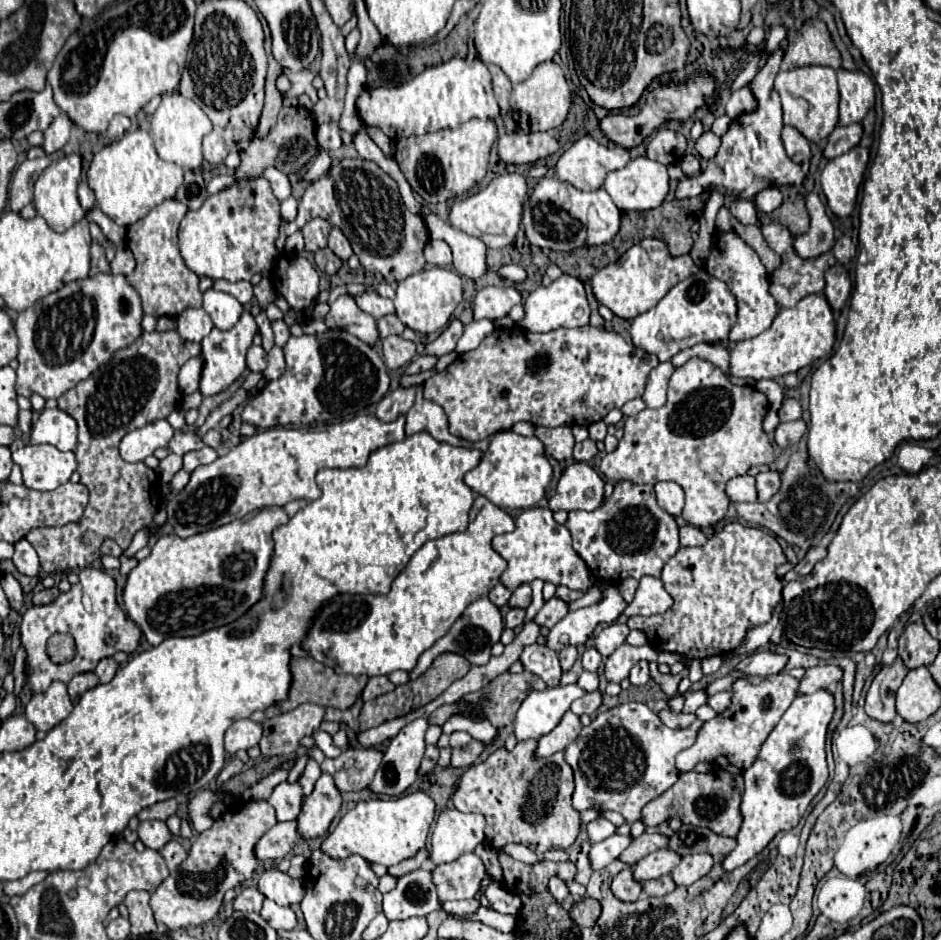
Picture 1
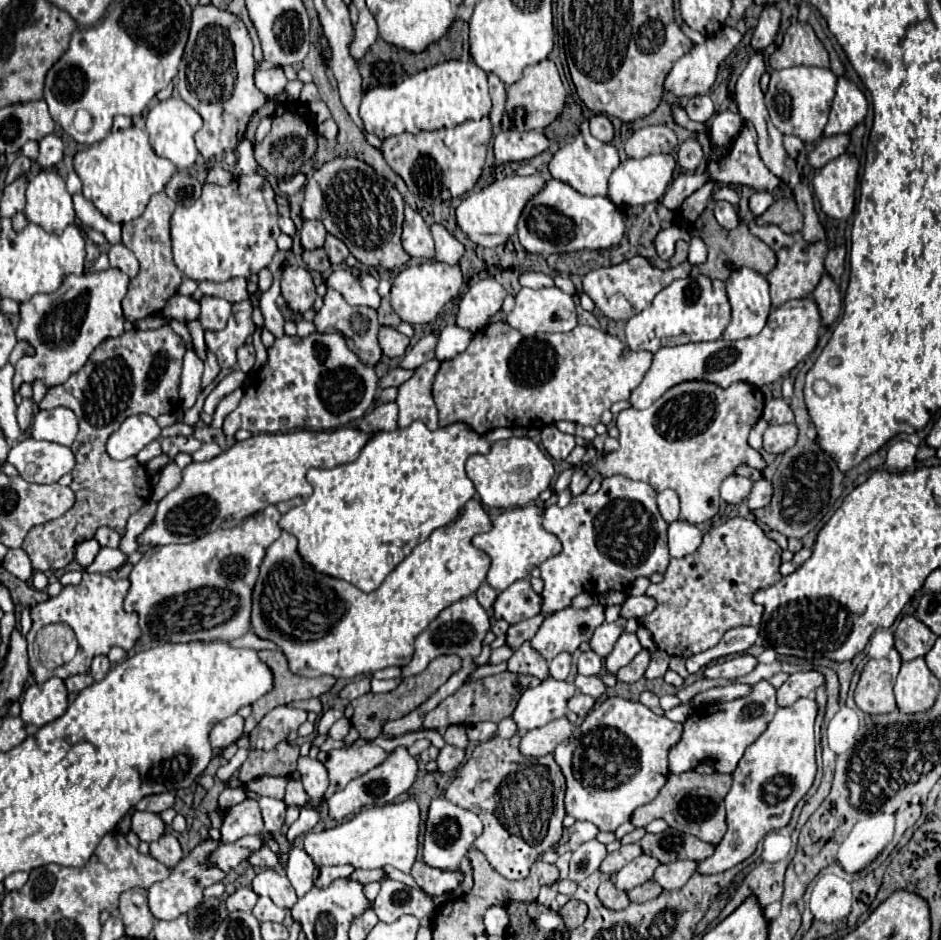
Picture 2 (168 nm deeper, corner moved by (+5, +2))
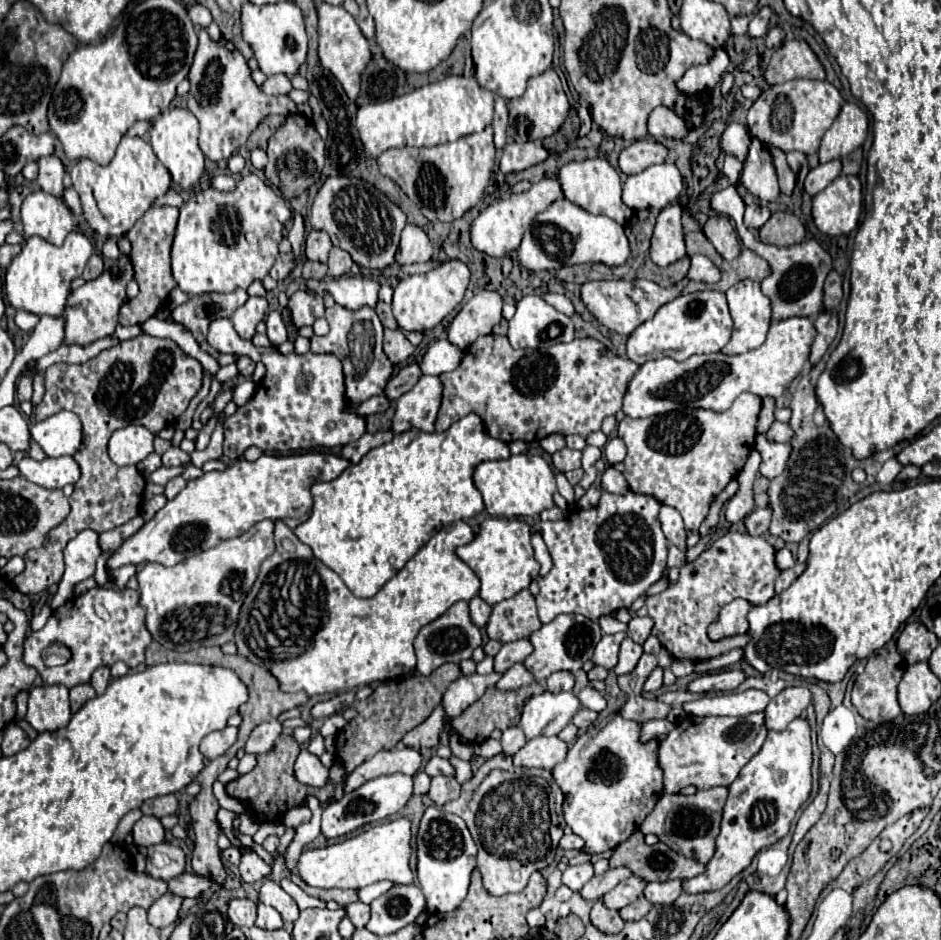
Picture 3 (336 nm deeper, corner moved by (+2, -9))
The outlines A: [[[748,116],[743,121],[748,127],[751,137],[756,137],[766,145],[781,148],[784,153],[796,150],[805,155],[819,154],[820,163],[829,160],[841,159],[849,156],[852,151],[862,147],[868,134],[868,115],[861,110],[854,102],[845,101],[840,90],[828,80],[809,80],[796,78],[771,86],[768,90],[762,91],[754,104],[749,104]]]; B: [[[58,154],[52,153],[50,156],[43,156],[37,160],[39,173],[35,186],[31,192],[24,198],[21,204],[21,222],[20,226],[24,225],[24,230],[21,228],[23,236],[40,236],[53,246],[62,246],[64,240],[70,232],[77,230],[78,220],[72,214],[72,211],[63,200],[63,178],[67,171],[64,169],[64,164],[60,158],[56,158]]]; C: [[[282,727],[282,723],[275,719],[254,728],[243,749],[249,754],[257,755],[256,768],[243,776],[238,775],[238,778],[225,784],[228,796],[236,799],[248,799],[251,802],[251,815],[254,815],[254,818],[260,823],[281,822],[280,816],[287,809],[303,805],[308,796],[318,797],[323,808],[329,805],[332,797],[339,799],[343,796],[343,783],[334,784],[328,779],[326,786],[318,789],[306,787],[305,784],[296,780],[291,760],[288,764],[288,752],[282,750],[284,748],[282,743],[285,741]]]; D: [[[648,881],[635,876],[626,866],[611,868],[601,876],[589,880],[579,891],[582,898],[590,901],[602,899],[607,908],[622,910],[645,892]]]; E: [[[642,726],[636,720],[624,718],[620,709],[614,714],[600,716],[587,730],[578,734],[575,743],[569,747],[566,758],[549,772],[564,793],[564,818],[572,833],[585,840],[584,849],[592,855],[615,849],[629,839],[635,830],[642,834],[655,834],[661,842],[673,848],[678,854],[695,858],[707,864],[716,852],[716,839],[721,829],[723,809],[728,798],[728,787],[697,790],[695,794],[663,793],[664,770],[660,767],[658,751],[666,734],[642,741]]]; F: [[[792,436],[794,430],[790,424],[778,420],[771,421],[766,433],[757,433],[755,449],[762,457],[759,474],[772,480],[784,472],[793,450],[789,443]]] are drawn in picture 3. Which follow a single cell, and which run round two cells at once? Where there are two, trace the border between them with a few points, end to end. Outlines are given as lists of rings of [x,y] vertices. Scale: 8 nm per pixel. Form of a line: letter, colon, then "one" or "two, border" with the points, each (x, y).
A: two, border (845, 101), (821, 137), (818, 152)
B: two, border (36, 188), (38, 187), (62, 198)
C: two, border (282, 735), (276, 740), (270, 751), (257, 755)
D: two, border (632, 875), (620, 881), (600, 898)
E: two, border (662, 792), (653, 810), (641, 822), (639, 828)
F: two, border (765, 433), (770, 440), (786, 441), (788, 443)

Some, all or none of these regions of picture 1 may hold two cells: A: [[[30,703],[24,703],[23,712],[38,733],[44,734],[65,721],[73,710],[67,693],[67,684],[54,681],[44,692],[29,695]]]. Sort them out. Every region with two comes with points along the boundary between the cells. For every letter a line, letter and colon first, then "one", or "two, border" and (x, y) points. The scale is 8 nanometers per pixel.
A: one

